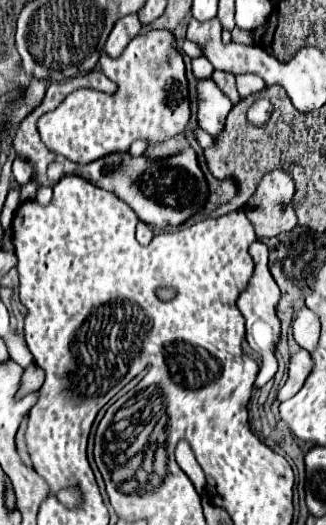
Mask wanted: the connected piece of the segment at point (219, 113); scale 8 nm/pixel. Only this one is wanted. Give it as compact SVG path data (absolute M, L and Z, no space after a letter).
M213 79L197 81L197 123L209 135L219 135L227 113L231 111L233 103L225 97L225 93L215 85Z

